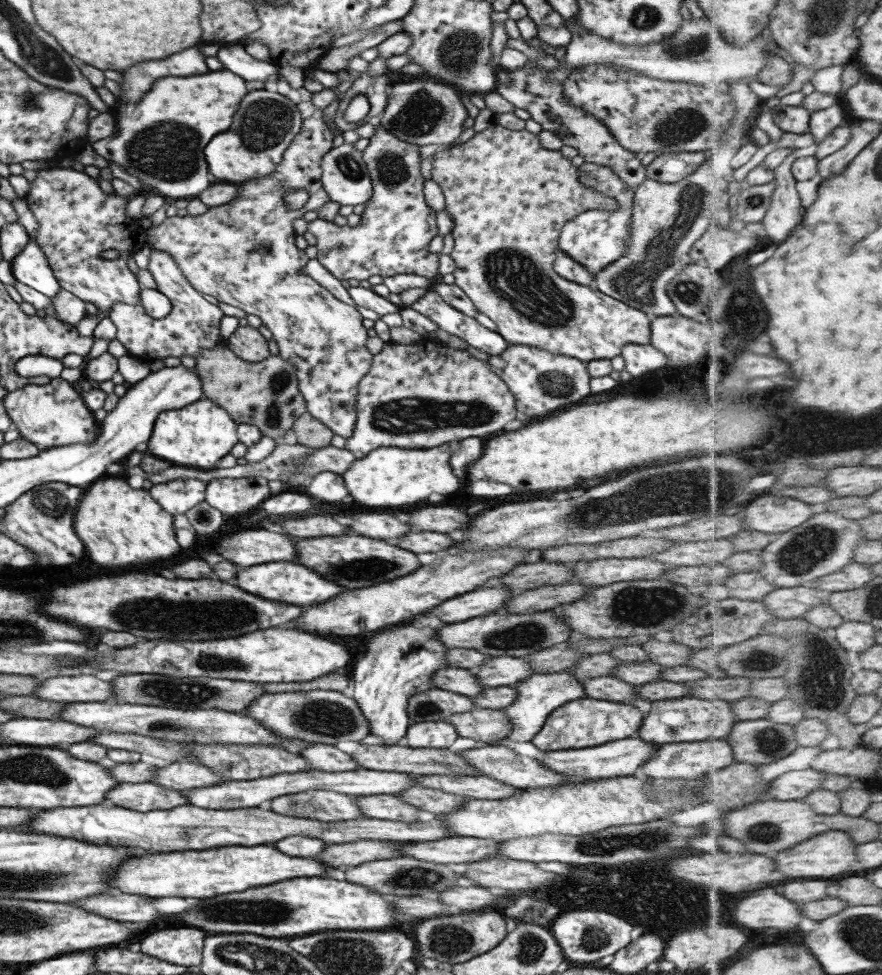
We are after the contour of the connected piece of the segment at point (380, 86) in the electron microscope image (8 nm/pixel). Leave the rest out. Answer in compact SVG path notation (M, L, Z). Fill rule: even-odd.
M368 72L358 74L353 86L344 95L344 99L339 101L340 107L334 118L334 124L340 128L341 132L354 128L344 120L344 111L352 102L353 97L358 96L358 94L366 96L368 99L370 112L367 120L375 122L386 109L389 99L388 90L392 84L390 74L385 73L380 74L380 76L370 76Z

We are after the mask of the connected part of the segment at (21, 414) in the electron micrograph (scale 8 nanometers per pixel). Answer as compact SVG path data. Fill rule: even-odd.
M61 376L45 385L26 385L13 390L3 398L3 406L20 431L20 438L35 444L40 451L76 443L89 445L99 435L94 412L86 406L82 394Z

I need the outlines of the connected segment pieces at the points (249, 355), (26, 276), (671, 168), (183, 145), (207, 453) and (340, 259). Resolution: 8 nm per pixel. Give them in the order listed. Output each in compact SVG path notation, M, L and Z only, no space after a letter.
M250 326L238 327L226 340L226 345L246 362L262 362L271 355L264 335Z
M30 239L18 256L11 260L11 271L16 281L54 298L60 292L53 270L38 242Z
M664 153L647 166L646 176L657 182L672 184L680 182L698 169L705 160L714 160L711 153Z
M228 70L208 72L208 74L200 74L200 76L188 76L188 78L162 78L162 80L154 82L152 90L136 104L136 108L132 110L132 114L122 114L122 116L118 116L118 114L114 112L116 117L115 133L108 138L92 143L94 152L96 152L98 156L102 155L102 158L122 166L126 172L129 172L128 174L136 177L136 179L142 183L143 188L150 187L150 191L157 190L162 198L175 198L176 200L183 198L190 200L192 196L200 194L200 192L210 184L210 180L208 180L208 166L206 166L206 160L204 160L204 154L202 154L204 146L206 146L216 134L220 134L220 132L224 132L224 130L230 128L232 116L234 116L234 112L238 110L238 106L240 106L240 102L242 102L242 98L244 98L246 94L248 94L246 82L244 82L238 74L232 74L232 72L228 72Z
M202 398L178 410L159 413L148 448L158 458L202 470L216 468L216 462L226 456L238 441L237 424L228 411L218 403Z
M375 122L375 129L363 151L372 178L372 198L358 226L338 226L322 218L308 222L307 231L317 238L317 259L340 280L368 280L371 276L386 278L395 274L418 274L430 280L439 273L439 254L428 251L428 243L437 235L437 213L425 201L420 146L404 142L379 122Z

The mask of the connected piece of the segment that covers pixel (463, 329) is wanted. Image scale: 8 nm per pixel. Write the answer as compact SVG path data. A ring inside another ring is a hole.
M428 290L423 297L409 307L434 321L440 330L461 338L469 346L478 348L482 352L494 356L504 353L509 347L509 342L498 334L498 331L484 328L474 317L466 316L463 312L450 306L442 295L434 290Z

